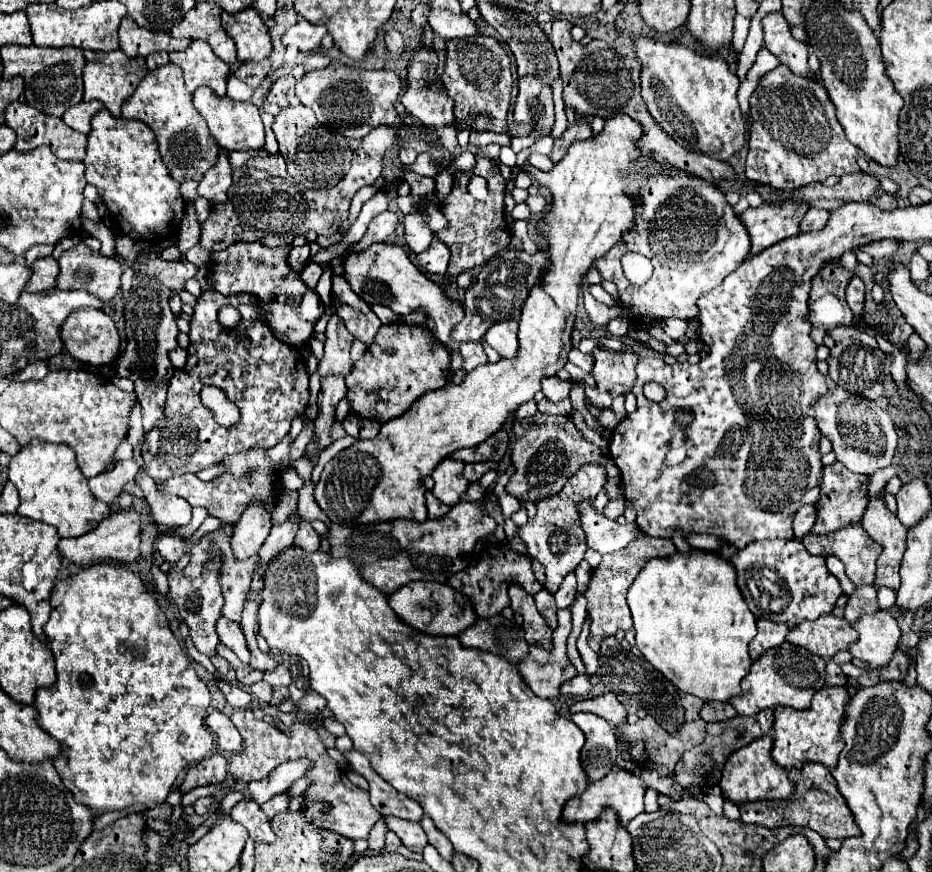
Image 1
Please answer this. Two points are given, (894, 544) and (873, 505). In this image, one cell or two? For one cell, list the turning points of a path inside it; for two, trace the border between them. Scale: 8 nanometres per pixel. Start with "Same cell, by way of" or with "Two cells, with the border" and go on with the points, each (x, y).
Same cell, by way of (882, 525)

